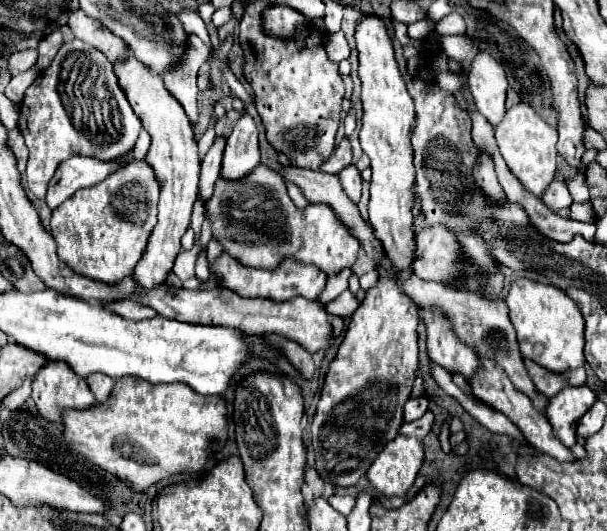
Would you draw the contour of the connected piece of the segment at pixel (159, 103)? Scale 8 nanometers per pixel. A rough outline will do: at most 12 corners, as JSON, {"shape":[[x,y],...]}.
{"shape":[[129,50],[113,70],[151,136],[157,226],[133,274],[167,280],[201,164],[183,106]]}

